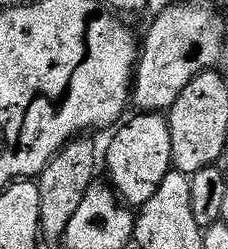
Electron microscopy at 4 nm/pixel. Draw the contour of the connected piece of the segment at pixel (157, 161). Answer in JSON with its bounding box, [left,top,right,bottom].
[103,114,173,206]

